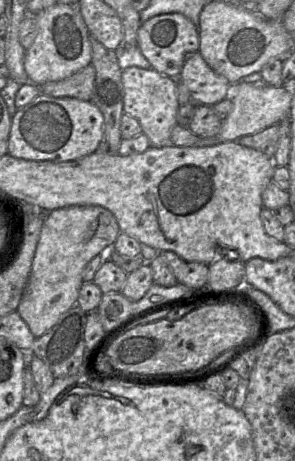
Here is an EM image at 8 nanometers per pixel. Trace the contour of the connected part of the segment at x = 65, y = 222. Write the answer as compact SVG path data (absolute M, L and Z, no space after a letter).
M70 206L47 213L36 247L31 273L16 312L28 325L31 333L38 338L48 332L60 316L76 305L83 285L82 272L95 256L106 254L120 234L114 215L101 206Z

